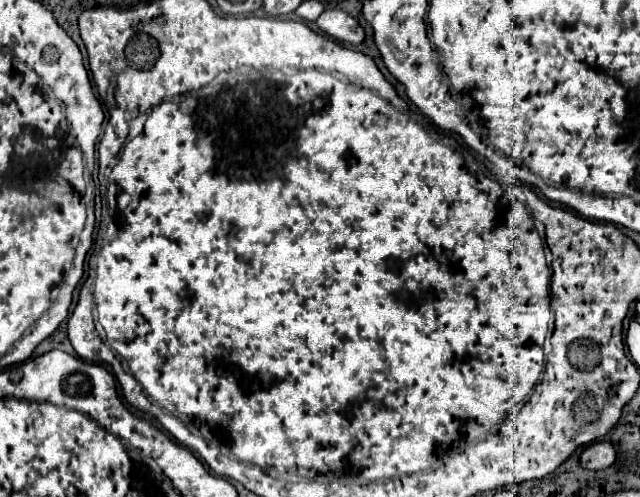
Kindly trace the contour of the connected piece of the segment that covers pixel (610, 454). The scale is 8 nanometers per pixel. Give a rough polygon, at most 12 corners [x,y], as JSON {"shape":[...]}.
{"shape":[[594,442],[580,454],[586,470],[604,470],[616,460],[610,442]]}

